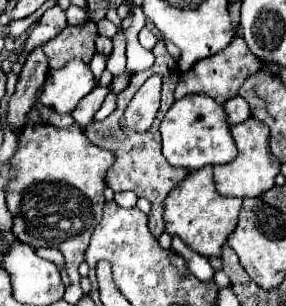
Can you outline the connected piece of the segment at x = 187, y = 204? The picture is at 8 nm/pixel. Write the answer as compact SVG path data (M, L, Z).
M212 165L192 171L184 177L164 199L164 225L170 237L180 237L188 247L204 257L220 257L226 237L234 231L242 199L224 197L216 191L212 181Z

